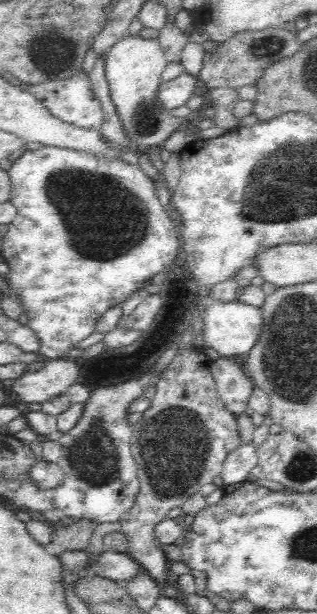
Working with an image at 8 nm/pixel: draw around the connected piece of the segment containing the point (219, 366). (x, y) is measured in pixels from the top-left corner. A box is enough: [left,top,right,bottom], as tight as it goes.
[210,356,255,416]

